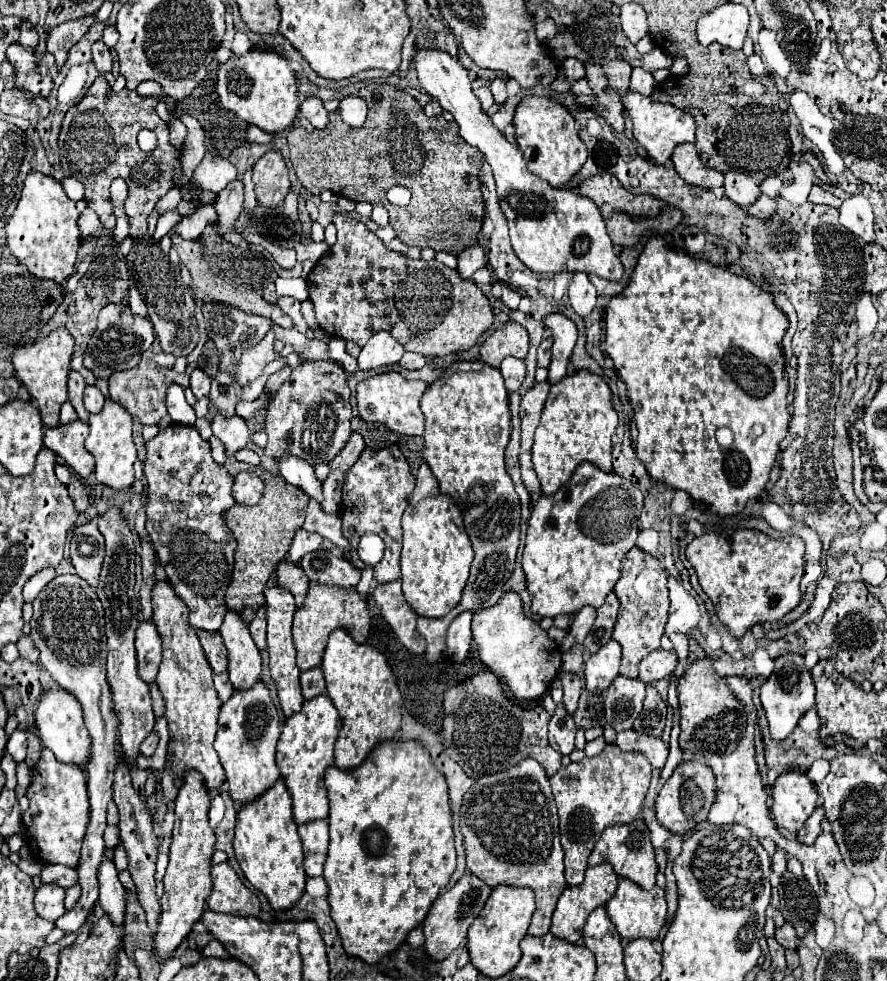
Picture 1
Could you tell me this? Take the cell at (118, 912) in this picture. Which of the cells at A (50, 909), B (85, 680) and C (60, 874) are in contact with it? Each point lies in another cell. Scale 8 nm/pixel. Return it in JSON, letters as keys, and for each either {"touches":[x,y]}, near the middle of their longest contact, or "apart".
{"A":"apart","B":{"touches":[97,879]},"C":"apart"}

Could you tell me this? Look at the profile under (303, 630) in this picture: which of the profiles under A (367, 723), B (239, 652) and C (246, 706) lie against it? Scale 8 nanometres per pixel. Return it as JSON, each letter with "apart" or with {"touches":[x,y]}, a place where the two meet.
{"A":{"touches":[329,636]},"B":"apart","C":"apart"}

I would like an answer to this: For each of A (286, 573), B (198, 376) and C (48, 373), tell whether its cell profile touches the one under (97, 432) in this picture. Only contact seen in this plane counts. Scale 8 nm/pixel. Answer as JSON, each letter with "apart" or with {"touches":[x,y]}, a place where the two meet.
{"A":"apart","B":"apart","C":"apart"}

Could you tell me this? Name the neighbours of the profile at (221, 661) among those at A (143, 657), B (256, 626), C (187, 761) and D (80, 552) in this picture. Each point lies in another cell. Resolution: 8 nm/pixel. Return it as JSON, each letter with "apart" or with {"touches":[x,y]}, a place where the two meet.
{"A":"apart","B":"apart","C":{"touches":[204,652]},"D":"apart"}

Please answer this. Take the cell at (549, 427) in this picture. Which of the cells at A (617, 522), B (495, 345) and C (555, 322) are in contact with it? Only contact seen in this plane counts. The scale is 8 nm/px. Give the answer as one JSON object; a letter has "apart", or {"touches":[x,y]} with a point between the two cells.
{"A":{"touches":[573,472]},"B":"apart","C":{"touches":[558,381]}}

